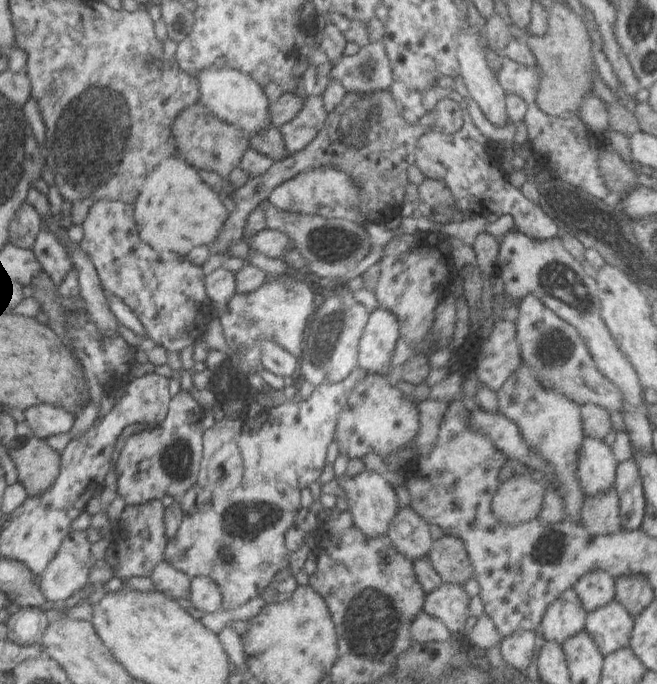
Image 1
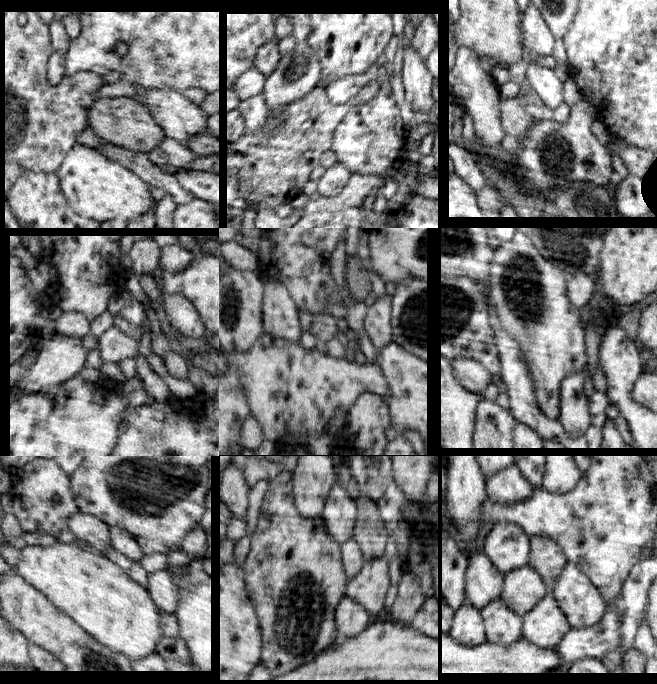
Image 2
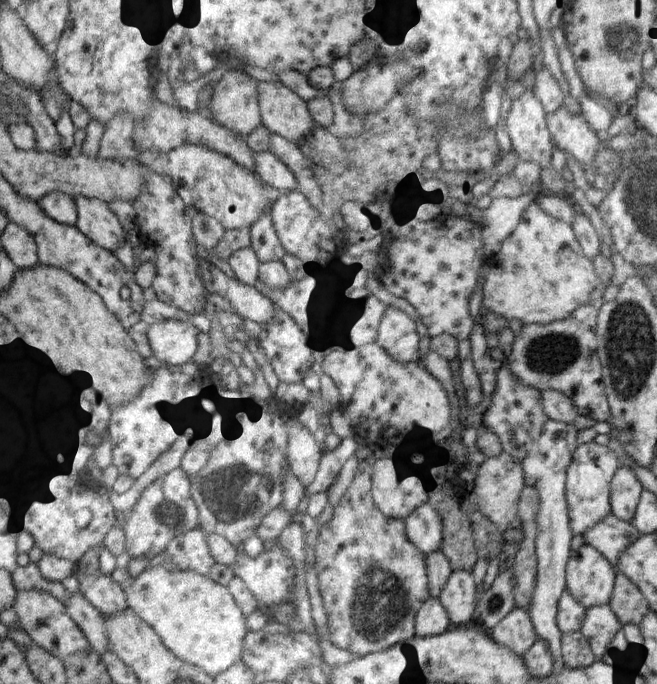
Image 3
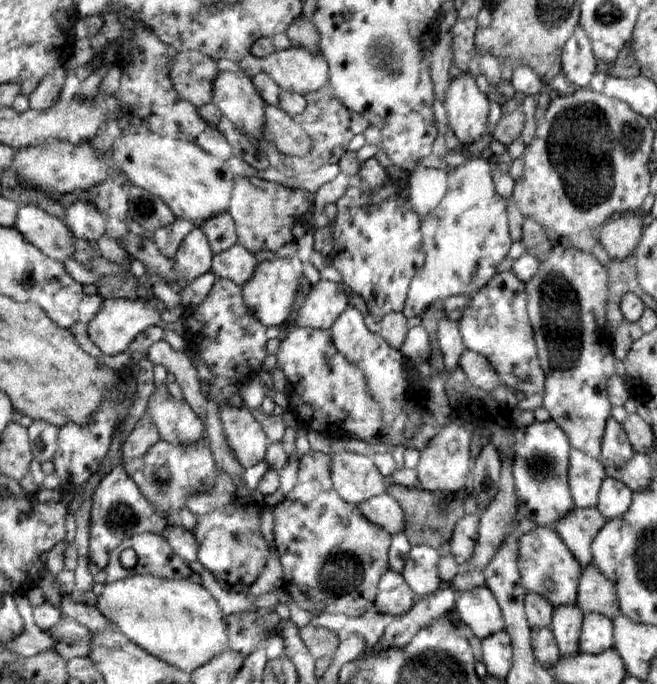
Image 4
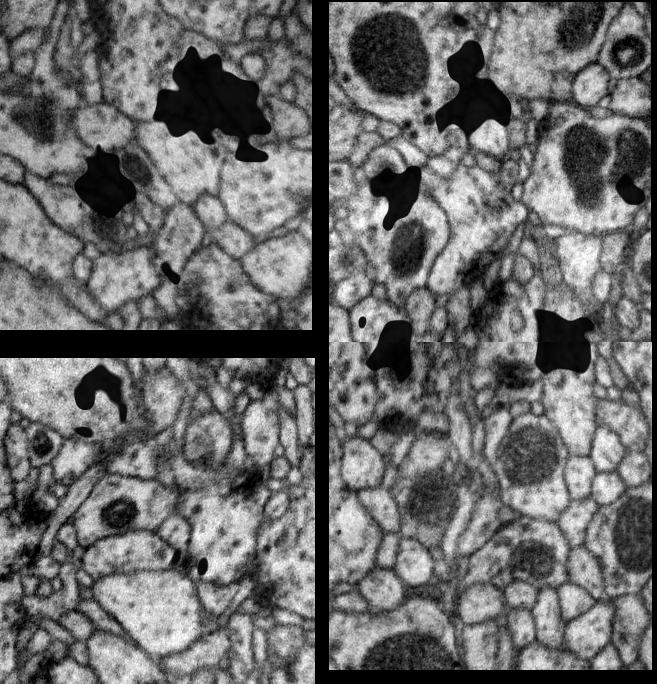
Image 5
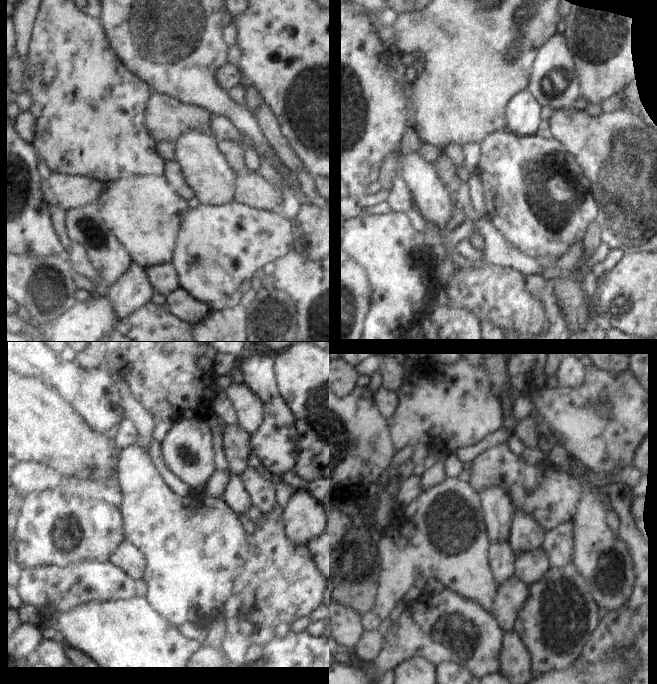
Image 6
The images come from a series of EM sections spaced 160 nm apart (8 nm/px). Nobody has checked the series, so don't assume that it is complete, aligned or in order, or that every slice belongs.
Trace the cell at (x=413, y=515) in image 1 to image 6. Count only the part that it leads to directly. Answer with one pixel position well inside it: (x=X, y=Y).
(x=328, y=551)

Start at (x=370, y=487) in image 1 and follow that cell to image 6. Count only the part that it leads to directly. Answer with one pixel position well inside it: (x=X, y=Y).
(x=306, y=518)

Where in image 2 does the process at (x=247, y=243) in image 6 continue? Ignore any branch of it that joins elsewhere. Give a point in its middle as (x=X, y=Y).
(x=194, y=220)

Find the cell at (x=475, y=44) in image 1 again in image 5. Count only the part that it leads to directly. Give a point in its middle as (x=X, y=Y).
(x=487, y=133)

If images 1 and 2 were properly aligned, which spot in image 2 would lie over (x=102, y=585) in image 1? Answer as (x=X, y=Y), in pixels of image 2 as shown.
(x=19, y=529)

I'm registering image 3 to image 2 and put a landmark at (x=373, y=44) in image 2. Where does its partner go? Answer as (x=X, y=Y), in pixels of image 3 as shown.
(x=479, y=54)

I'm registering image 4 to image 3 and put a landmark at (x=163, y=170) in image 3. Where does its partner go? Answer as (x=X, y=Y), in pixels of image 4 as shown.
(x=101, y=155)

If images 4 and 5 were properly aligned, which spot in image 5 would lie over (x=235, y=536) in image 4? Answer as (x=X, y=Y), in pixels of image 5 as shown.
(x=227, y=523)

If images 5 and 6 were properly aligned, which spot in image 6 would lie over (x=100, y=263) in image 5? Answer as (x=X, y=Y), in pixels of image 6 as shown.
(x=43, y=323)

